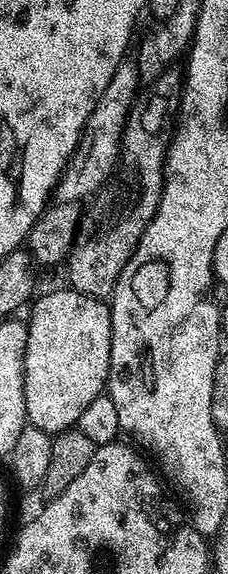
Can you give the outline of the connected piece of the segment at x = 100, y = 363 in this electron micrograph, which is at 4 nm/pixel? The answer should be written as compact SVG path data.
M72 288L64 289L38 297L27 317L25 417L28 425L43 428L54 436L76 427L83 408L106 389L113 335L108 301L80 294Z

